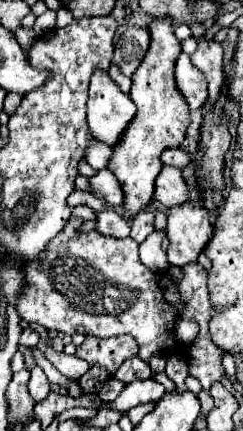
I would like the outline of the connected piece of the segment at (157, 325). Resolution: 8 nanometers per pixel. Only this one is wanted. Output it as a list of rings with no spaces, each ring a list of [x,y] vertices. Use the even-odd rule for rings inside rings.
[[[71,217],[65,225],[65,229],[49,243],[49,247],[41,253],[41,259],[37,263],[31,263],[31,267],[25,267],[25,279],[29,279],[29,287],[23,291],[21,299],[17,301],[17,311],[21,319],[27,323],[39,323],[47,329],[55,329],[67,335],[77,333],[91,333],[97,337],[113,337],[113,335],[131,335],[135,337],[139,345],[139,357],[149,363],[149,359],[157,353],[173,354],[181,353],[189,365],[189,373],[197,377],[203,385],[203,389],[211,389],[215,381],[225,377],[223,369],[223,355],[225,351],[217,345],[213,345],[209,332],[209,321],[216,314],[216,309],[211,304],[208,286],[207,271],[199,263],[190,263],[181,268],[184,277],[175,281],[171,273],[153,273],[149,267],[145,267],[139,259],[139,245],[131,239],[115,239],[97,235],[97,231],[81,233],[77,235],[77,229],[83,221]],[[177,316],[188,319],[195,319],[201,327],[198,336],[189,344],[181,344],[184,347],[174,347],[175,325]]]

